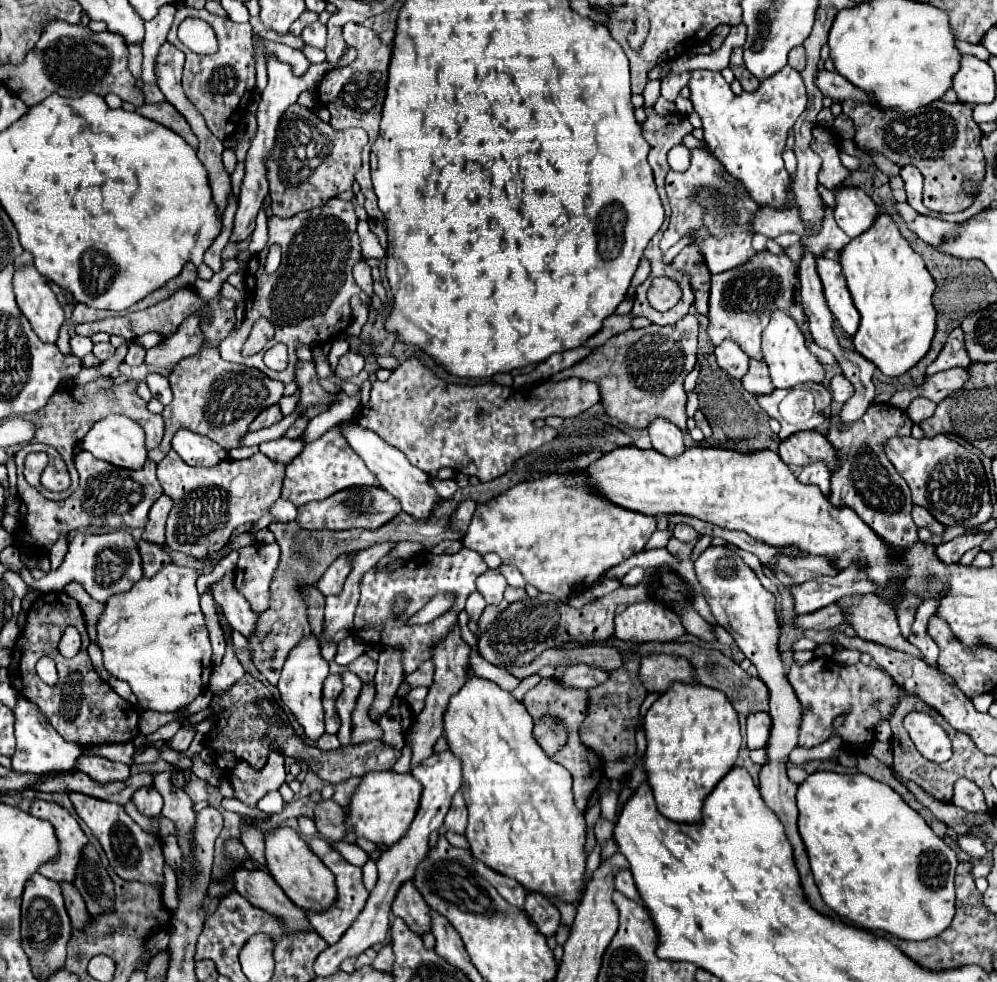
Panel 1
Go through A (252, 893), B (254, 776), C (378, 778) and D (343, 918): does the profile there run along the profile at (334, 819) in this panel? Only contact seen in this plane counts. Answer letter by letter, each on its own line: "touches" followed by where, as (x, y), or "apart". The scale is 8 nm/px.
A: apart
B: apart
C: touches (344, 819)
D: touches (324, 838)

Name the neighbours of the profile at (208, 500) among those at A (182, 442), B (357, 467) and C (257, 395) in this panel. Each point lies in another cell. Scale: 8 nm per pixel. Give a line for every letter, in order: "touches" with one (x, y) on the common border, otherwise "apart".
A: touches (195, 466)
B: touches (282, 481)
C: touches (164, 456)

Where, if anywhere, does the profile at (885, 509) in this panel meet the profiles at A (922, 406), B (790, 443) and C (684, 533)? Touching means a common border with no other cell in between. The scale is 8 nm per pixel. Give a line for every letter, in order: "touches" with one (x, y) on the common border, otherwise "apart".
A: touches (909, 417)
B: touches (834, 450)
C: apart

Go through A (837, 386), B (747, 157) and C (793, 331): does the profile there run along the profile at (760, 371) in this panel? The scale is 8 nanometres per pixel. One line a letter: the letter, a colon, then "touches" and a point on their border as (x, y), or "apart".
A: apart
B: apart
C: touches (769, 373)

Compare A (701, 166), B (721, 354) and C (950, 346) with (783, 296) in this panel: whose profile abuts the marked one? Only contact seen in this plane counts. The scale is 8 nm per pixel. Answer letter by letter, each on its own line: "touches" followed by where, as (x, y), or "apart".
A: touches (737, 266)
B: touches (734, 342)
C: apart

